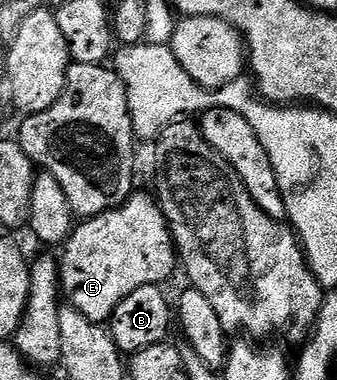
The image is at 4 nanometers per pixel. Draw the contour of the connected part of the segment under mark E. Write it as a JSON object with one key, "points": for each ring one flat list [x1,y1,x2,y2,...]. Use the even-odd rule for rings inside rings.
{"points":[[132,192,130,199,100,217,86,218,76,224,59,261,59,284,66,304,81,311,85,319,110,322,115,308,137,287,162,286,177,273,177,250,171,240,171,228,156,198]]}

